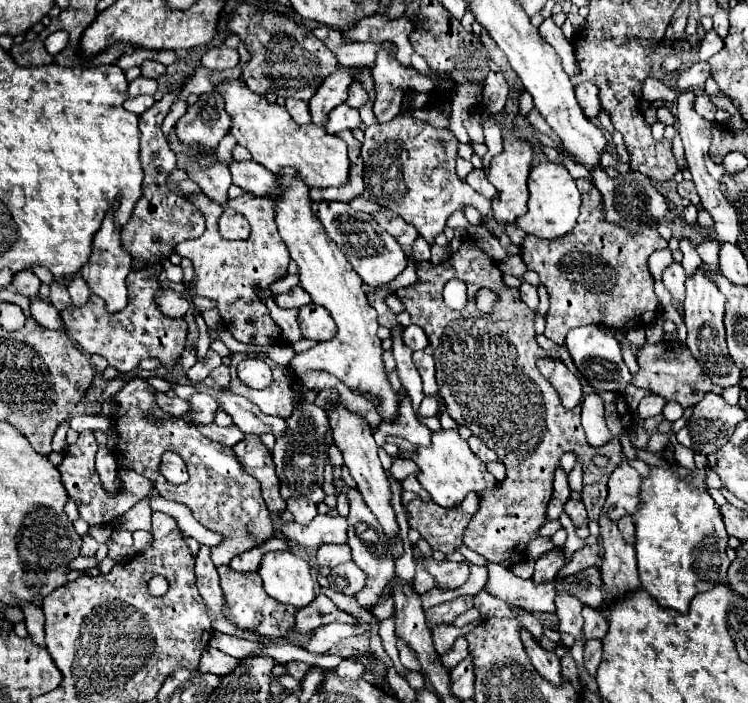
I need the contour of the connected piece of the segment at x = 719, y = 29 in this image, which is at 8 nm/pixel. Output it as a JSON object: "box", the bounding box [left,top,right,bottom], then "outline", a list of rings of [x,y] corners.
{"box":[713,9,729,39],"outline":[[[719,9],[719,13],[713,17],[713,29],[715,29],[715,33],[721,39],[727,37],[727,33],[729,33],[729,19],[727,19],[727,13],[725,11]]]}

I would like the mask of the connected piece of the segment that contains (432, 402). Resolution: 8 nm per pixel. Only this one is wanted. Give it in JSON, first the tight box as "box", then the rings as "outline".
{"box":[419,397,439,417],"outline":[[[425,397],[421,407],[419,407],[419,415],[431,417],[431,415],[437,415],[437,411],[439,411],[439,399],[437,397]]]}

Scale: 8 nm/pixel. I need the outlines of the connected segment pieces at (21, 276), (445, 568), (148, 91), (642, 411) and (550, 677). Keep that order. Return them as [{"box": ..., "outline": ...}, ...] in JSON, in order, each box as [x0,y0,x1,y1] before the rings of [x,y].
[{"box":[13,271,41,297],"outline":[[[19,271],[19,273],[15,273],[13,275],[13,289],[17,291],[17,293],[25,293],[27,297],[35,297],[37,293],[39,293],[39,285],[41,285],[41,281],[39,281],[39,277],[35,275],[35,273],[31,273],[31,271]]]},{"box":[423,557,470,589],"outline":[[[431,557],[423,559],[425,571],[429,571],[435,579],[437,589],[457,589],[469,578],[470,569],[467,563],[453,563],[453,561],[437,561]]]},{"box":[129,77,157,97],"outline":[[[137,77],[135,81],[129,83],[129,97],[137,97],[137,95],[153,95],[155,91],[157,91],[157,81],[153,81],[153,79]]]},{"box":[637,395,665,419],"outline":[[[645,395],[641,401],[639,401],[639,409],[637,413],[647,419],[647,417],[653,417],[653,415],[659,415],[663,411],[663,405],[665,405],[665,399],[657,397],[657,395]]]},{"box":[519,627,561,685],"outline":[[[521,627],[519,633],[521,633],[523,647],[525,647],[533,667],[539,671],[539,675],[545,677],[547,681],[551,681],[553,685],[561,685],[561,663],[559,663],[559,657],[555,653],[551,653],[551,651],[545,651],[539,645],[539,641],[535,641],[525,627]]]}]

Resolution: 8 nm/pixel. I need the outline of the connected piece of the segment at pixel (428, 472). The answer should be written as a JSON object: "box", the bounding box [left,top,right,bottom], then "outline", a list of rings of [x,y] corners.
{"box":[399,429,497,507],"outline":[[[445,429],[433,431],[429,447],[417,447],[415,453],[399,449],[399,453],[403,459],[411,459],[419,467],[417,473],[419,483],[441,507],[455,507],[469,491],[485,491],[497,485],[495,477],[487,473],[485,463],[469,449],[467,441],[461,439],[457,431],[445,431]]]}

